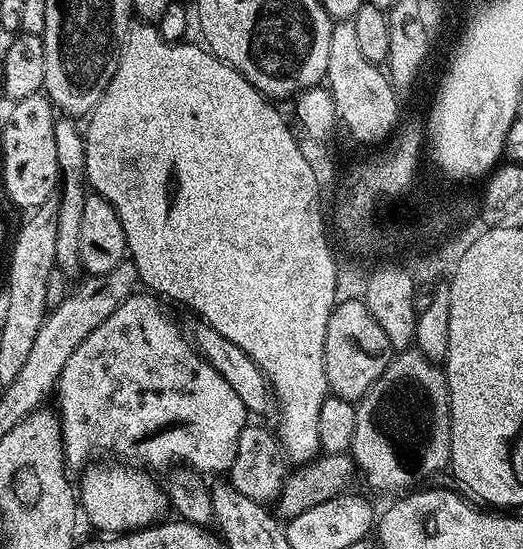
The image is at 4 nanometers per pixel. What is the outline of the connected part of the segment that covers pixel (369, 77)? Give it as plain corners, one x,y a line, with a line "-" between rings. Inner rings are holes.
339,21
332,26
325,83
335,102
336,116
341,120
342,126
343,123
347,126
348,133
357,142
379,145
391,139
401,119
400,96
391,86
390,78
361,54
361,40
357,37
354,22

